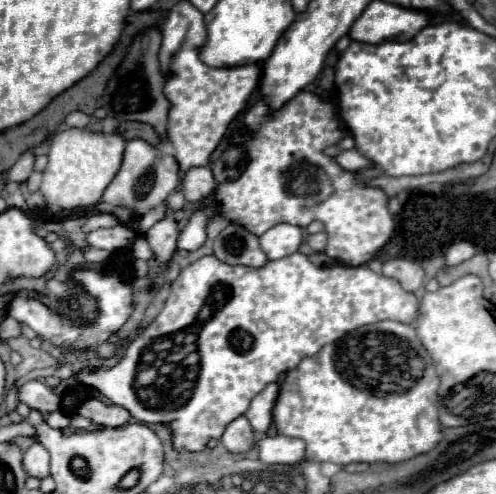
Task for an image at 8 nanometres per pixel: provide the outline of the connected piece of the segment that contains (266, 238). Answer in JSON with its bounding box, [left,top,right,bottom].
[259,224,303,260]

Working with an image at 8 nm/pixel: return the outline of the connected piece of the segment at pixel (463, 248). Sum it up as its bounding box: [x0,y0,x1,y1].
[445,240,477,266]

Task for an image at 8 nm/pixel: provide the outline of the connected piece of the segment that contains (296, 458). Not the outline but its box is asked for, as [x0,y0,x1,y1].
[257,434,307,466]

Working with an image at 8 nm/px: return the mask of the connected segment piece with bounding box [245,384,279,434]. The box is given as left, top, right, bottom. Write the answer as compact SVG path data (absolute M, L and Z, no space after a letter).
M269 384L259 396L255 396L255 400L251 402L251 416L249 410L245 414L247 420L251 420L251 426L255 432L265 434L273 422L273 406L275 400L279 396L279 384Z

